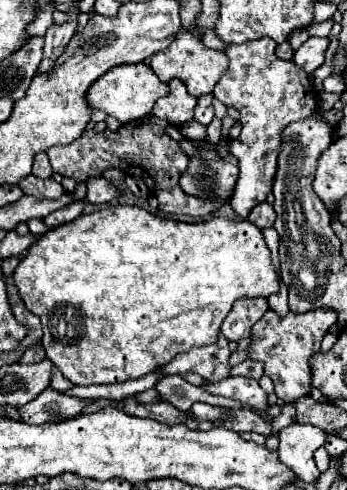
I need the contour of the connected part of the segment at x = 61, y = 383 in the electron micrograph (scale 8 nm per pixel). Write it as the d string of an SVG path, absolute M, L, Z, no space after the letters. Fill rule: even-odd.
M55 368L55 370L53 370L53 376L51 376L51 388L59 390L59 392L65 392L65 390L73 388L73 382L67 380L67 378L61 374L59 368Z

